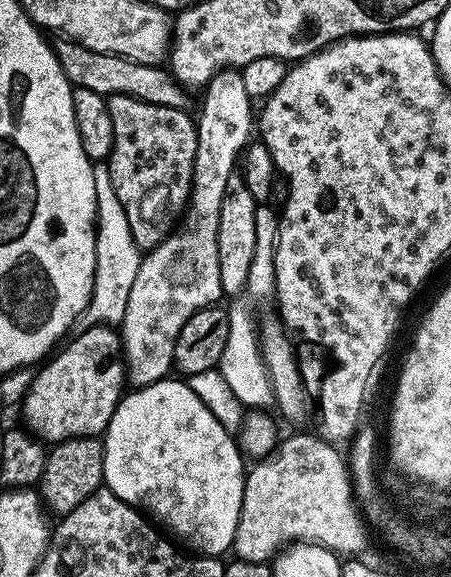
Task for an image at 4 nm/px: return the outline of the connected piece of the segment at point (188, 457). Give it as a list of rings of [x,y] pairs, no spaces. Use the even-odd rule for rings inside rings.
[[[168,376],[148,386],[132,389],[120,398],[119,407],[113,412],[101,438],[103,481],[106,489],[150,515],[188,551],[195,550],[191,552],[203,556],[223,556],[223,553],[231,550],[233,536],[237,532],[237,520],[241,516],[245,458],[232,431],[225,429],[217,416],[205,408],[201,396],[193,392],[190,384],[174,377]]]

